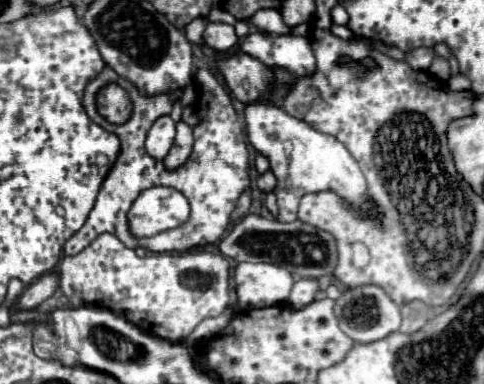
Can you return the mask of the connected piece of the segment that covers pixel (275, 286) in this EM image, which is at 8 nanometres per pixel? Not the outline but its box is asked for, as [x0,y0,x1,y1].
[233,263,293,309]

